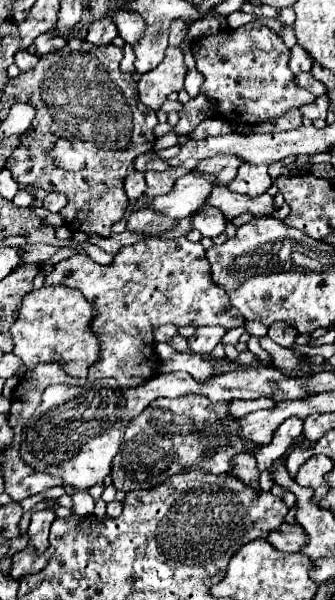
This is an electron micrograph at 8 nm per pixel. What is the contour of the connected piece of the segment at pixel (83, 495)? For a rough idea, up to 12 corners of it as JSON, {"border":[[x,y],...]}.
{"border":[[88,491],[72,496],[72,510],[78,516],[93,513],[95,502]]}

